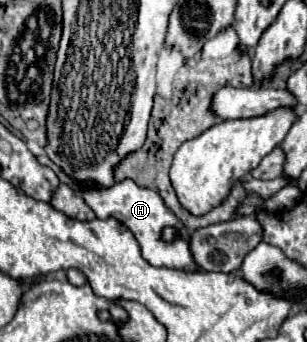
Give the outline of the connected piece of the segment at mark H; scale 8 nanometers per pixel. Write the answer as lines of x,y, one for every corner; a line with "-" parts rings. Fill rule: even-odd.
39,156
39,162
41,164
47,164
55,170
55,174
59,176
61,182
65,182
67,186
71,186
73,190
79,190
83,200
87,202
87,206
97,214
99,220
105,220
105,218
115,218
119,220
133,236
135,240
139,242
141,246
141,252
143,252
143,258
149,260
153,266
167,266
167,268
181,268
181,270
199,270
193,256
191,256
191,250
189,250
189,236
185,234
183,230
183,224
165,208
161,196
149,188
139,188
133,180
125,180
125,182
119,182
119,184
113,184
111,188
103,190
103,188
79,188
77,182
73,182
65,172
61,172
47,156
-
165,226
175,226
179,230
179,238
173,240
173,242
163,242
161,240
161,230

